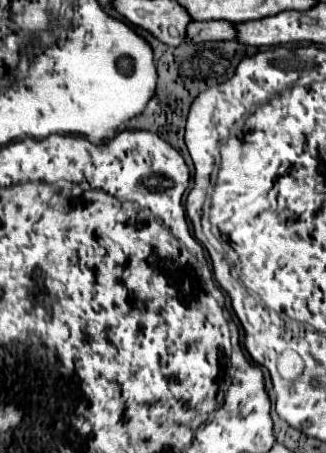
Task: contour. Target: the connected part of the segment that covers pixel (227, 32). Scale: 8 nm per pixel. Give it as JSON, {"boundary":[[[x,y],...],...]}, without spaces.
{"boundary":[[[191,21],[187,27],[187,41],[227,41],[235,37],[235,25],[229,21]]]}

